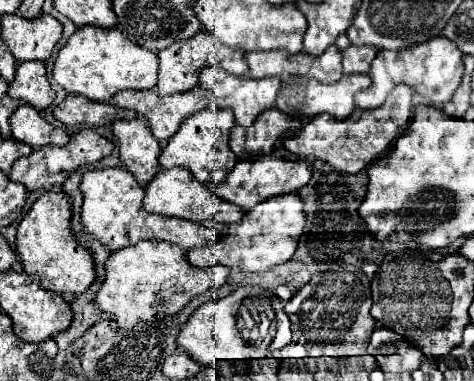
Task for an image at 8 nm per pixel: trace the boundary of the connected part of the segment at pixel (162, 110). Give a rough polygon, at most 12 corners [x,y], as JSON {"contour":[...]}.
{"contour":[[201,85],[161,97],[127,89],[111,103],[147,117],[159,141],[171,139],[185,117],[211,105]]}

